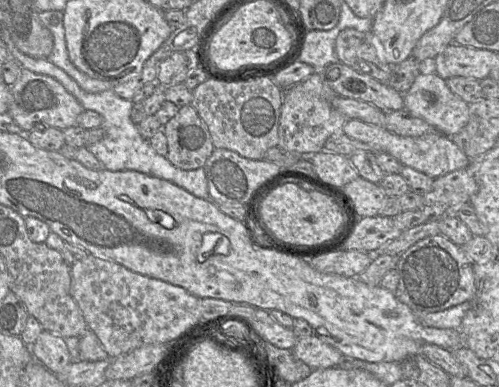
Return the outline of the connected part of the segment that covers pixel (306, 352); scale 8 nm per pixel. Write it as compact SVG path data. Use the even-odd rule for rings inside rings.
M315 334L298 337L292 352L312 369L337 367L342 362L342 353Z

